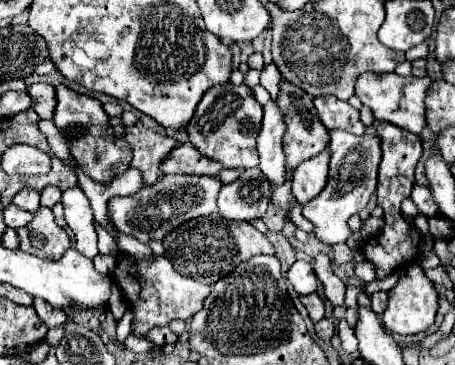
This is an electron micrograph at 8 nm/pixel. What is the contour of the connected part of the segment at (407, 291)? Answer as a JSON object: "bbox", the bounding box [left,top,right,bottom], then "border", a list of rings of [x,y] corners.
{"bbox":[382,265,438,335],"border":[[[410,265],[406,269],[406,275],[398,281],[394,289],[388,291],[388,295],[390,295],[388,307],[382,313],[382,321],[388,331],[398,335],[414,335],[414,333],[426,331],[434,323],[436,309],[438,309],[438,295],[432,287],[432,281],[424,275],[420,265]]]}

